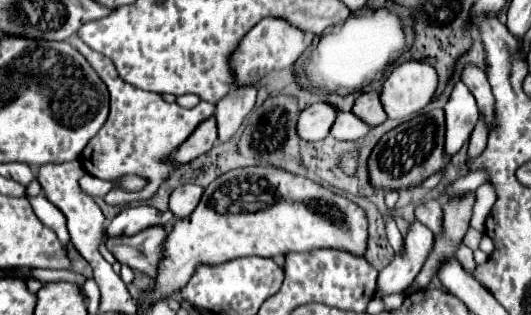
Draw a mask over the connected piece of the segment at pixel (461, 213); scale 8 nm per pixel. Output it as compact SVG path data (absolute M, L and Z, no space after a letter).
M472 195L468 199L462 199L460 203L446 203L444 205L444 223L442 223L442 233L434 237L434 245L422 271L416 275L414 283L408 287L412 291L426 289L428 283L438 275L440 267L448 259L456 259L456 247L464 238L464 233L470 225L472 217Z

